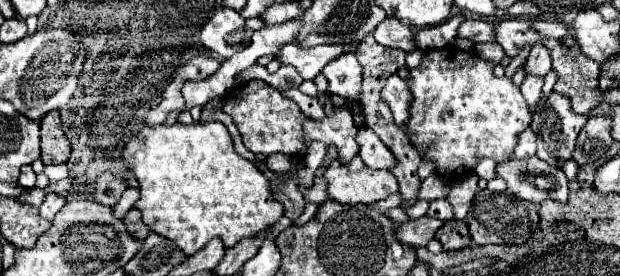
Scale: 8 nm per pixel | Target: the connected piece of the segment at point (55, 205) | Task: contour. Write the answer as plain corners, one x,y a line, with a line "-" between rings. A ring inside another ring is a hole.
48,193
46,199
44,199
44,203
40,205
40,215
42,215
44,219
52,221
54,215
64,207
64,203
66,203
66,199
62,199
60,195
56,195
56,193

